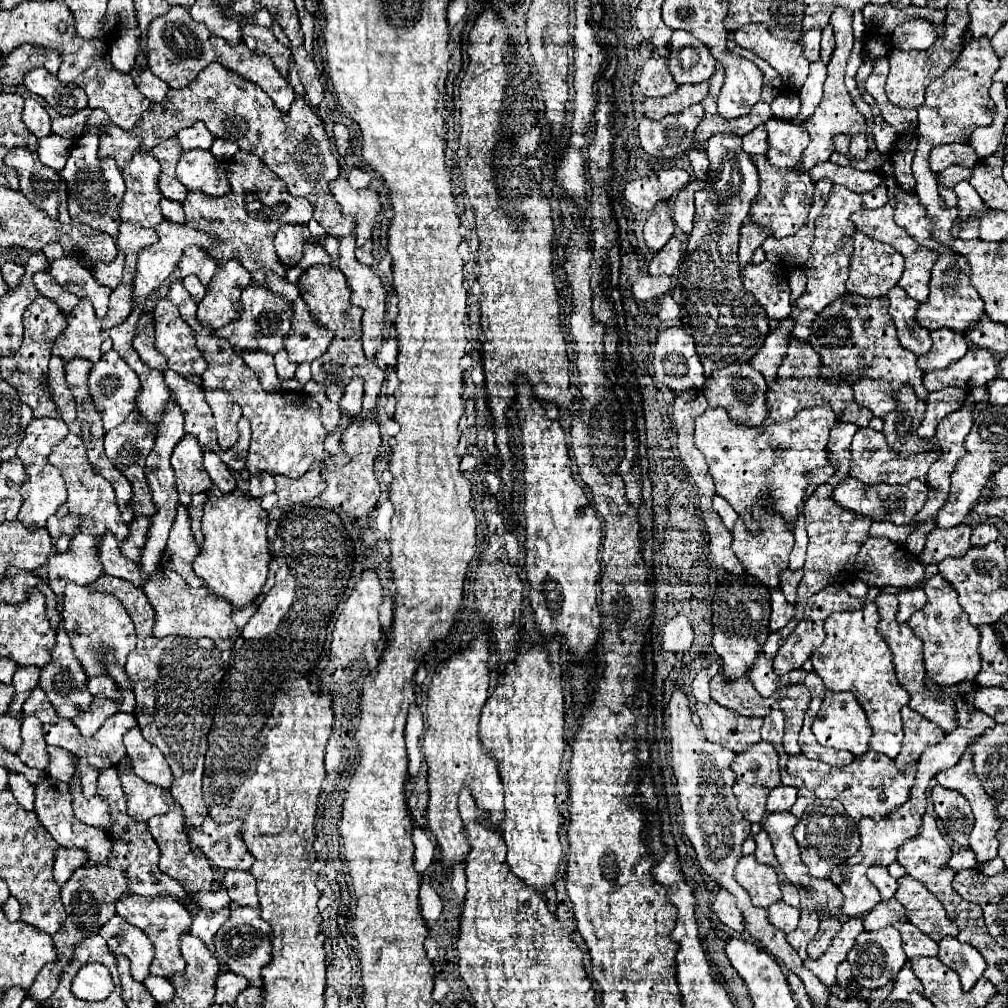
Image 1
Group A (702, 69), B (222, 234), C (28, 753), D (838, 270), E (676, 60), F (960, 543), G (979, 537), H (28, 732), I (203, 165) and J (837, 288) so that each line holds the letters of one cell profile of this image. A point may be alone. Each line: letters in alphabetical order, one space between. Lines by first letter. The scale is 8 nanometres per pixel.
A E
B
C H
D J
F
G
I

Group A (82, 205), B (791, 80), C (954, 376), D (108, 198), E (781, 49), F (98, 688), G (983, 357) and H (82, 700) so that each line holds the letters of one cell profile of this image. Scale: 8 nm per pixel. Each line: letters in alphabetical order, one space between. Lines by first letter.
A D
B E
C G
F
H

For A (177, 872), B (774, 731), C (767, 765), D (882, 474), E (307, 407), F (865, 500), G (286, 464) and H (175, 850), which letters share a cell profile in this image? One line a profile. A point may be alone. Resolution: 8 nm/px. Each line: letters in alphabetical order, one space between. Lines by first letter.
A H
B
C
D
E G
F

